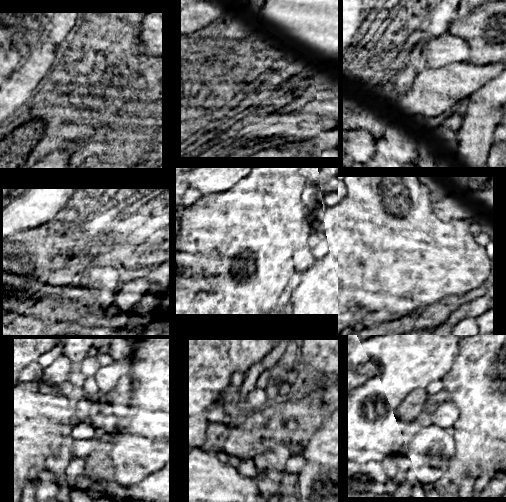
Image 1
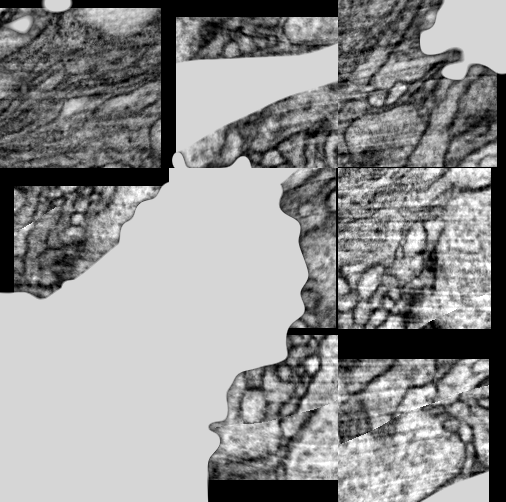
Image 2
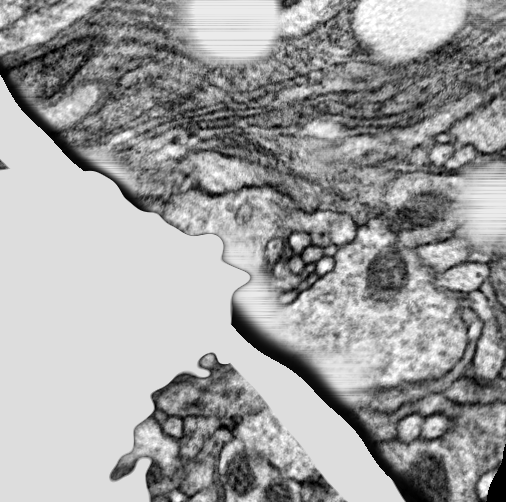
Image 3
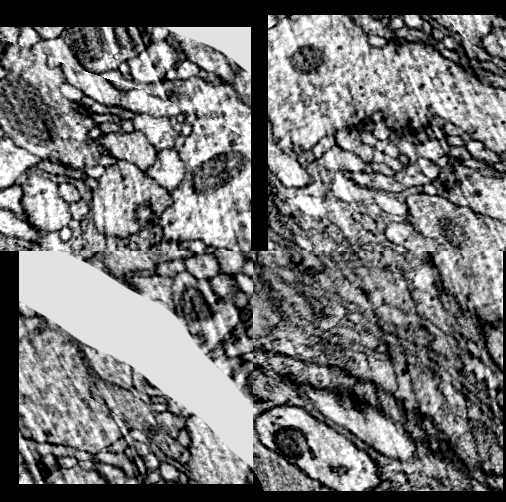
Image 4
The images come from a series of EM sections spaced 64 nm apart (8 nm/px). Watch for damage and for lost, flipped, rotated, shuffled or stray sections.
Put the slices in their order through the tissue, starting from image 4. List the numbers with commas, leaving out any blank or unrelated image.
4, 2, 3, 1

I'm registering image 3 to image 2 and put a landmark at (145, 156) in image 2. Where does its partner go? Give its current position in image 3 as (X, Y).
(371, 216)

